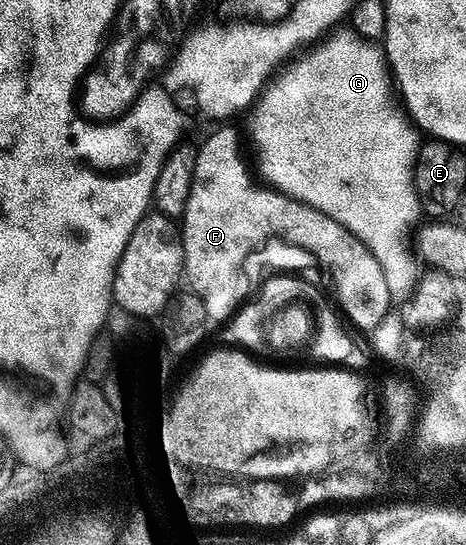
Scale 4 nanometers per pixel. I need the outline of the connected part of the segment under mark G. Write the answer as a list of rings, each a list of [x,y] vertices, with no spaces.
[[[343,27],[328,32],[319,41],[321,42],[320,45],[317,45],[318,43],[312,44],[310,46],[312,49],[308,53],[301,54],[299,61],[285,66],[279,74],[276,72],[263,85],[258,96],[255,97],[249,109],[251,118],[247,121],[247,129],[251,132],[251,145],[255,148],[255,165],[259,168],[260,175],[268,181],[266,184],[272,190],[284,193],[286,197],[292,197],[295,201],[300,201],[302,205],[308,205],[325,215],[329,215],[329,219],[341,223],[341,227],[349,230],[371,252],[373,259],[380,265],[385,277],[385,287],[388,288],[392,298],[411,297],[419,285],[417,283],[419,281],[420,262],[417,260],[417,253],[412,242],[410,245],[407,240],[410,237],[412,240],[413,230],[420,224],[419,217],[421,218],[419,196],[415,190],[415,160],[419,154],[421,133],[415,122],[408,117],[406,108],[397,96],[397,89],[393,84],[391,71],[387,64],[387,55],[382,44],[376,43],[370,37],[363,37],[350,27],[341,28]]]

